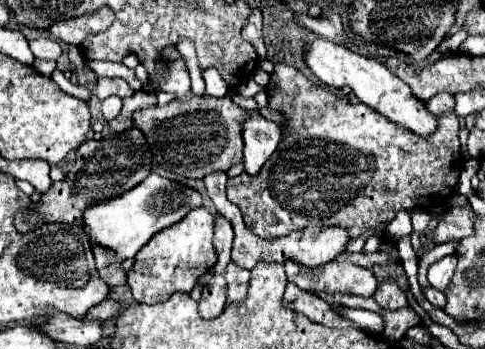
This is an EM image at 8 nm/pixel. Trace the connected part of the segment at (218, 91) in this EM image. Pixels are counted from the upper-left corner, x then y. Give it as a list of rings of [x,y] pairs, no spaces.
[[[215,68],[202,71],[205,81],[206,93],[214,97],[223,97],[228,94],[227,84]]]

